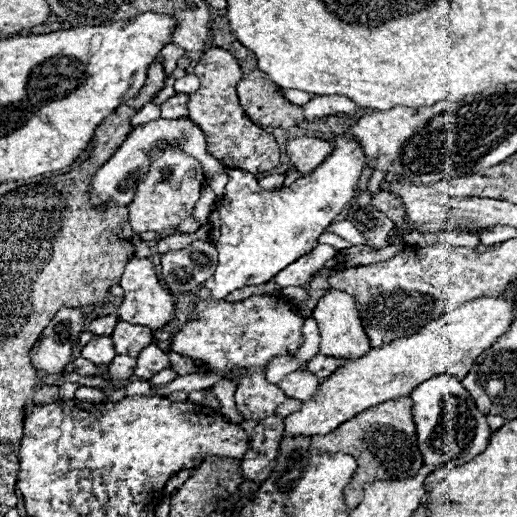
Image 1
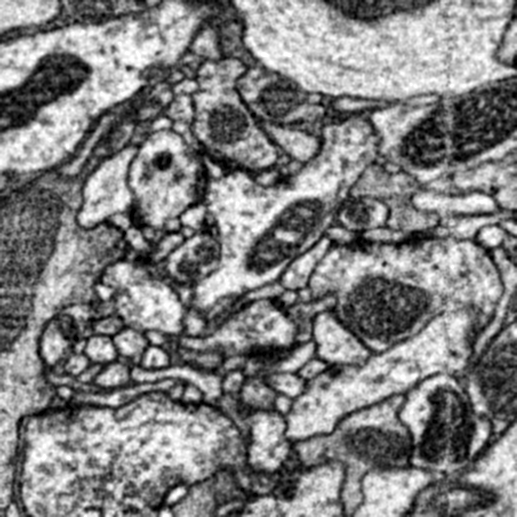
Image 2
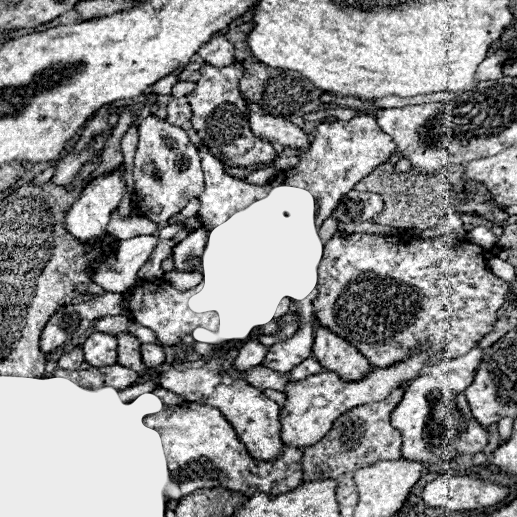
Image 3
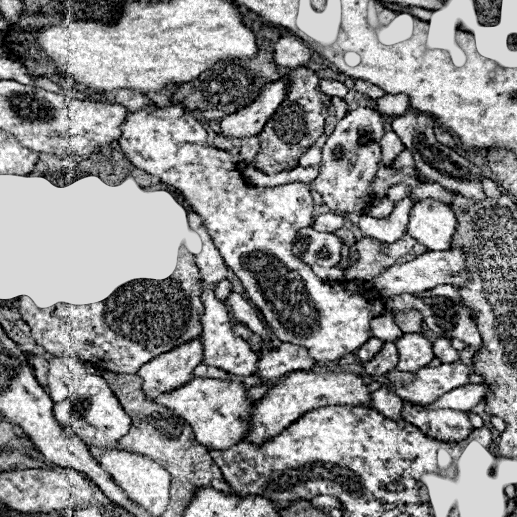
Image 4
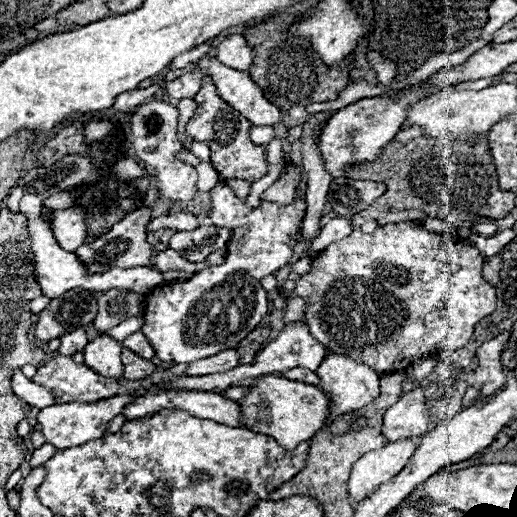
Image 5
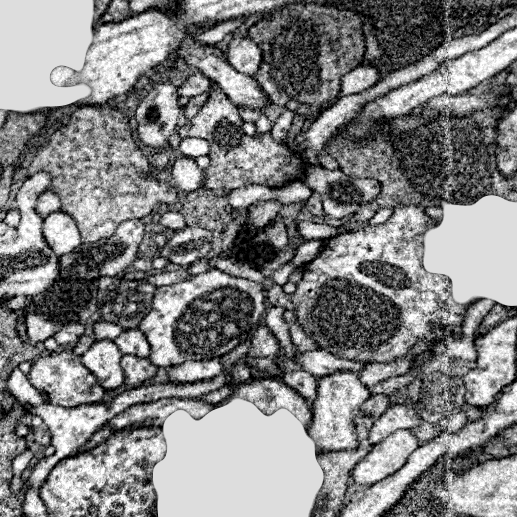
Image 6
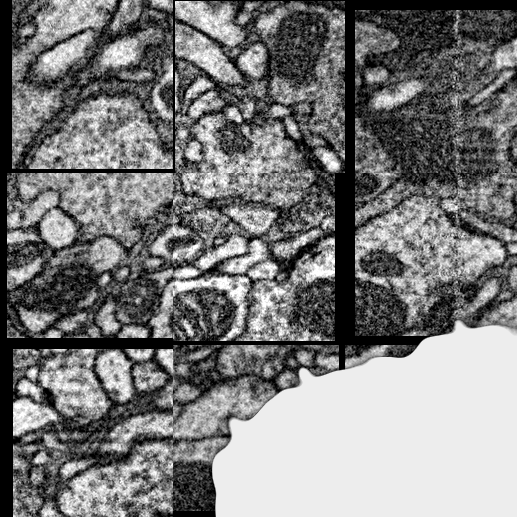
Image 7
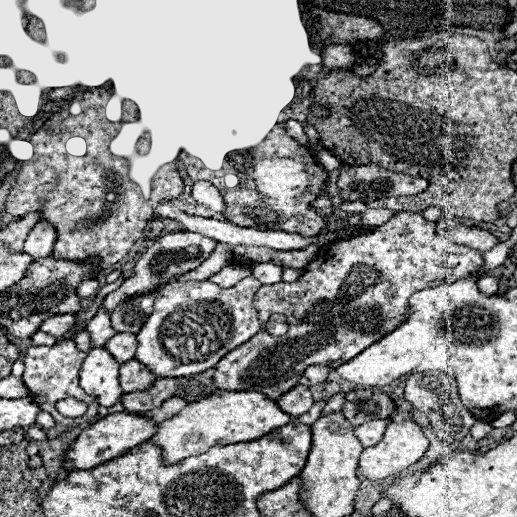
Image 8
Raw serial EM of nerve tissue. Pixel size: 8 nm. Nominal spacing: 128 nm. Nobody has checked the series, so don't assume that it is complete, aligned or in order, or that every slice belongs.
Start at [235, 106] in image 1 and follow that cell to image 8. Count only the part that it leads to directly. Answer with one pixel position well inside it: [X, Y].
[259, 166]

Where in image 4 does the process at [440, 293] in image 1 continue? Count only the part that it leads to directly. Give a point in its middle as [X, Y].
[115, 300]

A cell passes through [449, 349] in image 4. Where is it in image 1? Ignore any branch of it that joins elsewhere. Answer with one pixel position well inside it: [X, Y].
[84, 368]

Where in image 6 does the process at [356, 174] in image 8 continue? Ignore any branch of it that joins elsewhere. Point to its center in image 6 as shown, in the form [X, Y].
[342, 196]

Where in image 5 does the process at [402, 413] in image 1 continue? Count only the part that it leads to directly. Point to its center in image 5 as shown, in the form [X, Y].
[334, 449]

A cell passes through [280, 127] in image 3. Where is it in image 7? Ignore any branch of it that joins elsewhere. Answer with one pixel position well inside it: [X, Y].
[181, 41]

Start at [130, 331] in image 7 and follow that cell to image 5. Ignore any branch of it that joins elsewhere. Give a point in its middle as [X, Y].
[138, 343]

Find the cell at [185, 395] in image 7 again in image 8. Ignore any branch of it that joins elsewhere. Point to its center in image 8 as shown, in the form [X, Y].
[175, 406]

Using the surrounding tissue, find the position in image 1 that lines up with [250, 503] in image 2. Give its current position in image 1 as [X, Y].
[250, 503]

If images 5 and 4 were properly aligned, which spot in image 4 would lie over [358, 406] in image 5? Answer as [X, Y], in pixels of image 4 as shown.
[158, 406]

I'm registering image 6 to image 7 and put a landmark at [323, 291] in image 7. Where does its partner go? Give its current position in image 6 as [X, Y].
[333, 295]

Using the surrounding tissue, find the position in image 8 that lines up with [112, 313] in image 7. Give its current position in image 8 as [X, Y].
[106, 320]

